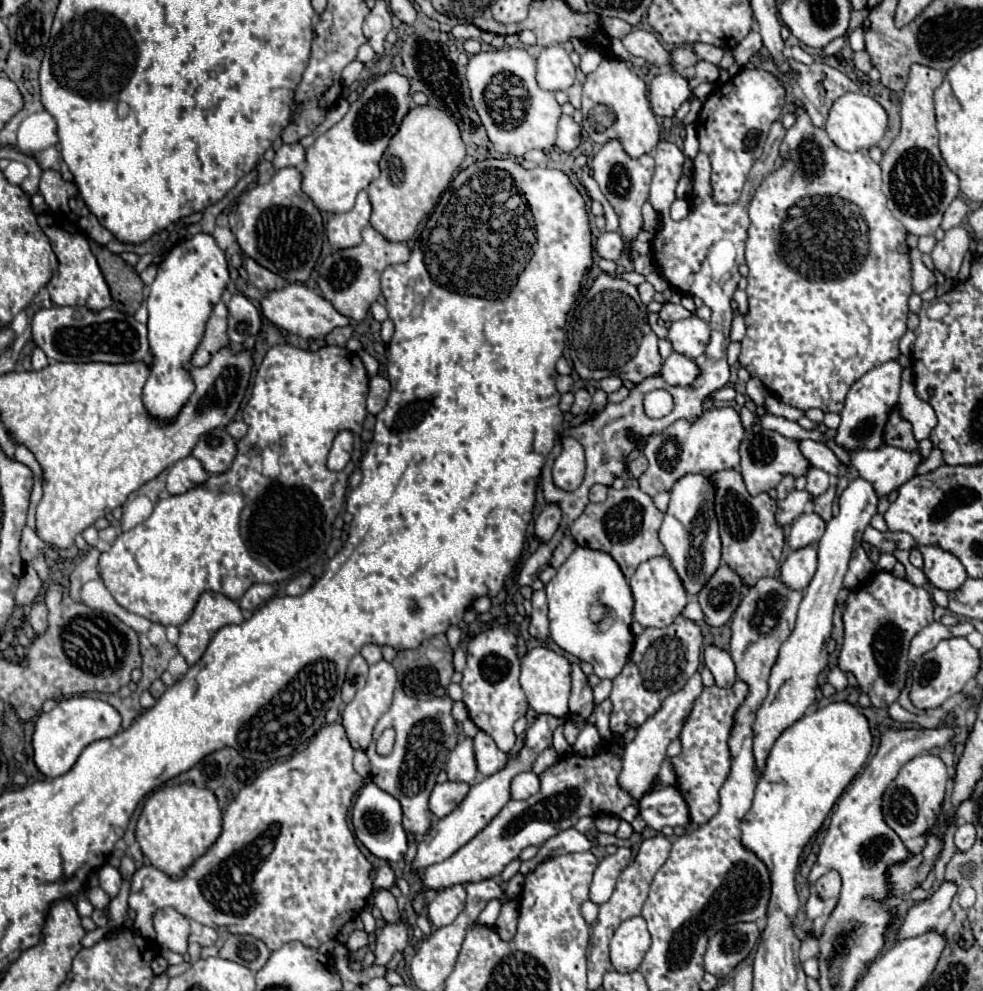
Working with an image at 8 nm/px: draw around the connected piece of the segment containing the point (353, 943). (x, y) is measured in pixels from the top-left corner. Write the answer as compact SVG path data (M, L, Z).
M365 930L353 932L353 934L349 936L349 940L347 940L347 950L349 950L349 952L355 952L355 950L359 950L359 948L363 948L363 946L367 946L367 934L365 934Z

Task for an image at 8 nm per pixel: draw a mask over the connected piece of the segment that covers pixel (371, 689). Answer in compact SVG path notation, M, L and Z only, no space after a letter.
M381 660L377 664L373 664L369 668L369 676L367 676L367 684L355 694L355 698L345 706L343 714L341 714L341 720L343 720L343 726L347 730L347 736L353 744L355 750L365 750L367 744L371 742L371 732L373 732L373 726L375 722L379 720L379 716L391 706L391 700L393 700L393 690L397 686L397 670L391 662L387 660Z

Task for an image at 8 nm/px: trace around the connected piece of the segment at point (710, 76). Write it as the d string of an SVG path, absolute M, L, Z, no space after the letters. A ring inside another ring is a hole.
M699 60L699 64L695 66L695 76L689 80L689 84L691 84L691 88L695 88L701 82L712 81L712 83L715 83L719 77L719 68L715 64Z

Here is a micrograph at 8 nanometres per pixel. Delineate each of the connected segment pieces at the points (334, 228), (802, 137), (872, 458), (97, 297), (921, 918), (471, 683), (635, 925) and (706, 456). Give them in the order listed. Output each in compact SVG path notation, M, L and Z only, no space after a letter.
M359 192L349 212L333 214L327 222L327 238L335 248L351 248L361 242L361 230L369 224L371 202L367 192Z
M795 100L793 106L795 106L795 110L793 110L795 124L787 130L787 134L781 142L781 148L779 148L779 154L783 158L783 166L763 178L763 182L757 188L757 192L751 200L751 206L749 206L751 226L749 226L749 238L747 238L747 248L745 248L745 262L749 266L749 276L747 276L747 280L749 280L749 286L747 286L749 312L745 314L747 334L741 342L739 362L749 370L749 374L753 378L759 378L771 392L775 392L785 404L789 404L793 408L801 408L801 410L819 408L823 412L841 412L845 396L851 390L851 386L855 384L855 380L859 380L859 376L863 376L867 370L871 370L887 360L897 360L897 356L899 356L899 340L907 330L907 314L909 314L907 300L913 294L907 242L905 242L905 252L903 252L903 240L907 238L907 230L903 228L903 224L899 224L899 220L895 220L895 216L885 206L887 198L881 192L881 166L871 160L869 150L857 150L853 154L843 152L841 148L837 148L829 140L825 128L817 128L811 122L801 100Z
M881 446L875 450L857 448L847 450L851 458L851 466L859 472L861 478L873 484L875 494L879 498L899 490L905 482L909 482L919 464L923 462L923 456L919 448L915 450L901 450L893 446Z
M41 216L39 222L43 226L43 232L49 236L53 252L57 254L57 260L59 260L57 272L47 284L51 302L57 306L87 306L91 310L103 310L103 308L111 306L113 298L109 294L109 286L99 270L95 256L91 254L91 248L89 248L85 234L81 234L79 230L69 232L57 224L49 224L47 216Z
M943 882L941 888L933 892L927 900L909 908L901 928L897 930L897 940L901 942L929 932L937 924L939 916L949 908L955 892L957 892L957 886L953 882Z
M487 628L477 634L467 648L467 666L463 670L463 702L469 710L471 720L479 730L489 734L497 748L511 752L515 746L513 724L527 712L527 700L519 686L519 658L517 658L517 638L507 628Z
M641 916L625 920L611 940L611 964L617 972L633 972L641 966L651 946L647 922Z
M731 406L705 410L705 414L697 422L677 420L665 432L655 434L647 440L643 454L649 460L649 468L637 480L639 488L645 494L655 496L659 492L671 490L673 484L687 474L715 472L715 470L723 470L723 468L740 471L739 449L743 434L745 434L745 430L739 422L739 414Z

